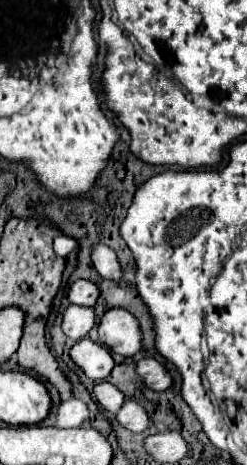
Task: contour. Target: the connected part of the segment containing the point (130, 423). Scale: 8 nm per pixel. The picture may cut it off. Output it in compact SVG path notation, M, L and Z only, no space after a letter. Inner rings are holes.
M125 401L123 407L117 411L115 419L119 425L123 425L131 433L141 433L149 427L147 411L141 405L137 405L135 401Z

